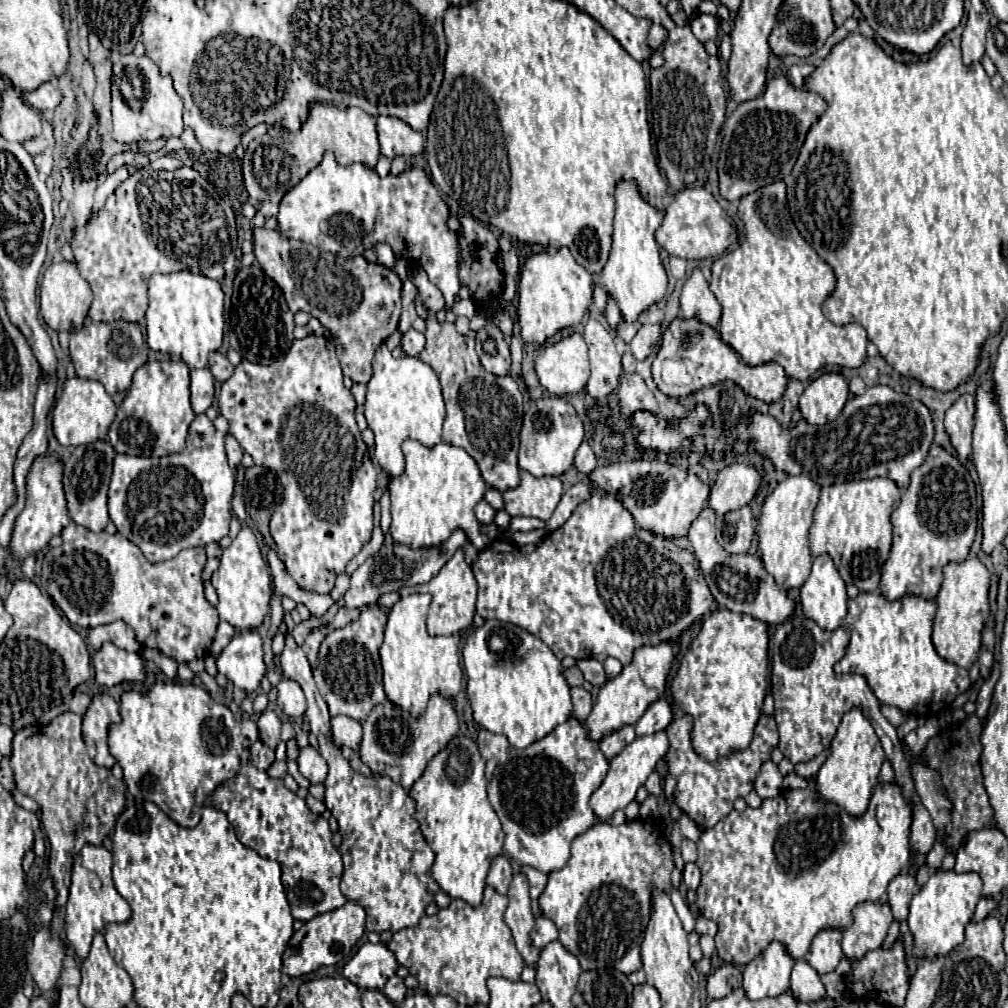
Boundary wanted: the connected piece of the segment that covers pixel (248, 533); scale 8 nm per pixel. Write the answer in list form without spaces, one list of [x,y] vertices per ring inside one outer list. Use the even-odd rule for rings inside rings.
[[[244,526],[232,544],[224,550],[218,570],[212,574],[212,586],[218,594],[218,614],[220,620],[230,622],[236,630],[258,628],[270,612],[272,580],[268,562],[262,558],[256,534]]]

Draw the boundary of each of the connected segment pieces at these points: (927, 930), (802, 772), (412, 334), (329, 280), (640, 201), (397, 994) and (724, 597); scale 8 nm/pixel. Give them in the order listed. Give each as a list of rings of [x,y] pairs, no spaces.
[[[938,870],[930,880],[914,894],[910,902],[908,926],[914,934],[914,956],[934,958],[948,954],[960,942],[964,942],[964,928],[974,916],[974,908],[982,896],[982,880],[976,872],[958,874],[954,870]]]
[[[826,748],[826,750],[824,750],[822,754],[818,754],[816,758],[808,760],[808,762],[798,762],[796,768],[794,768],[794,772],[796,772],[798,776],[802,776],[802,778],[812,778],[812,776],[816,776],[818,770],[820,770],[820,766],[824,764],[829,753],[830,749]]]
[[[408,330],[404,336],[402,336],[402,350],[408,354],[408,356],[418,356],[422,352],[426,344],[426,336],[422,332],[416,332],[416,330]]]
[[[254,228],[254,254],[262,270],[282,288],[288,308],[292,312],[298,310],[310,312],[332,332],[344,374],[358,384],[366,384],[368,378],[372,376],[372,358],[376,346],[380,346],[398,328],[400,290],[402,290],[402,282],[398,274],[386,266],[366,262],[364,256],[344,260],[334,254],[324,254],[304,242],[282,238],[278,230],[268,230],[268,228]]]
[[[620,180],[616,184],[614,198],[614,242],[600,280],[604,282],[606,292],[616,298],[622,318],[626,322],[634,322],[642,310],[646,310],[650,304],[658,302],[666,294],[668,278],[660,260],[660,246],[654,240],[654,232],[664,218],[664,212],[644,200],[634,180]]]
[[[392,976],[384,986],[384,994],[388,994],[388,998],[392,998],[394,1004],[400,1004],[404,1000],[404,996],[408,994],[408,990],[404,986],[404,978]]]
[[[704,508],[700,512],[700,516],[692,522],[690,532],[688,532],[688,540],[694,548],[694,554],[700,562],[706,584],[708,584],[714,600],[718,602],[718,606],[734,610],[734,612],[750,614],[752,618],[758,618],[770,626],[776,626],[776,624],[782,624],[784,620],[788,620],[794,612],[794,600],[788,594],[788,590],[784,590],[780,584],[776,584],[776,580],[762,566],[760,558],[754,558],[752,554],[730,556],[716,542],[714,520],[716,520],[716,514],[710,508]]]

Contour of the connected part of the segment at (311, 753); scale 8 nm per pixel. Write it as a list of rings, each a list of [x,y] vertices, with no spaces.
[[[304,746],[298,748],[298,766],[302,776],[306,776],[312,784],[320,784],[324,782],[326,774],[328,774],[328,766],[326,760],[320,756],[320,752],[312,746]]]

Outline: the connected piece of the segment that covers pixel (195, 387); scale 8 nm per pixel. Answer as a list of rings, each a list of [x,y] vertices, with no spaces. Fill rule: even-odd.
[[[208,368],[190,370],[190,400],[196,414],[202,414],[214,402],[214,378]]]

